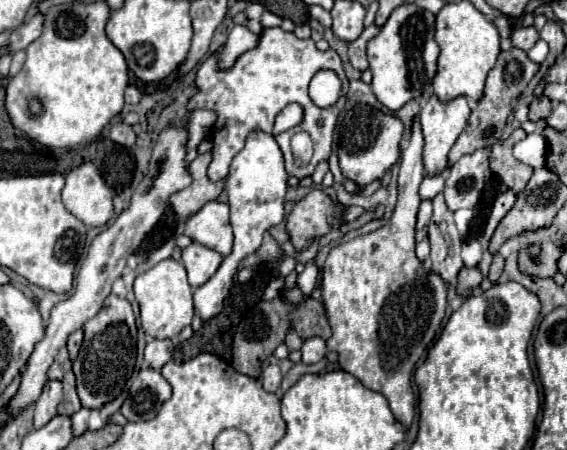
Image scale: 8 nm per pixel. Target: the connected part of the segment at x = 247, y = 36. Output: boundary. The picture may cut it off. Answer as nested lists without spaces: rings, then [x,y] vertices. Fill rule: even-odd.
[[[234,25],[234,29],[228,35],[224,53],[220,55],[220,67],[222,69],[232,67],[232,63],[236,61],[236,57],[240,53],[244,53],[256,45],[256,39],[258,39],[258,35],[254,35],[250,29],[246,29],[242,25]]]

